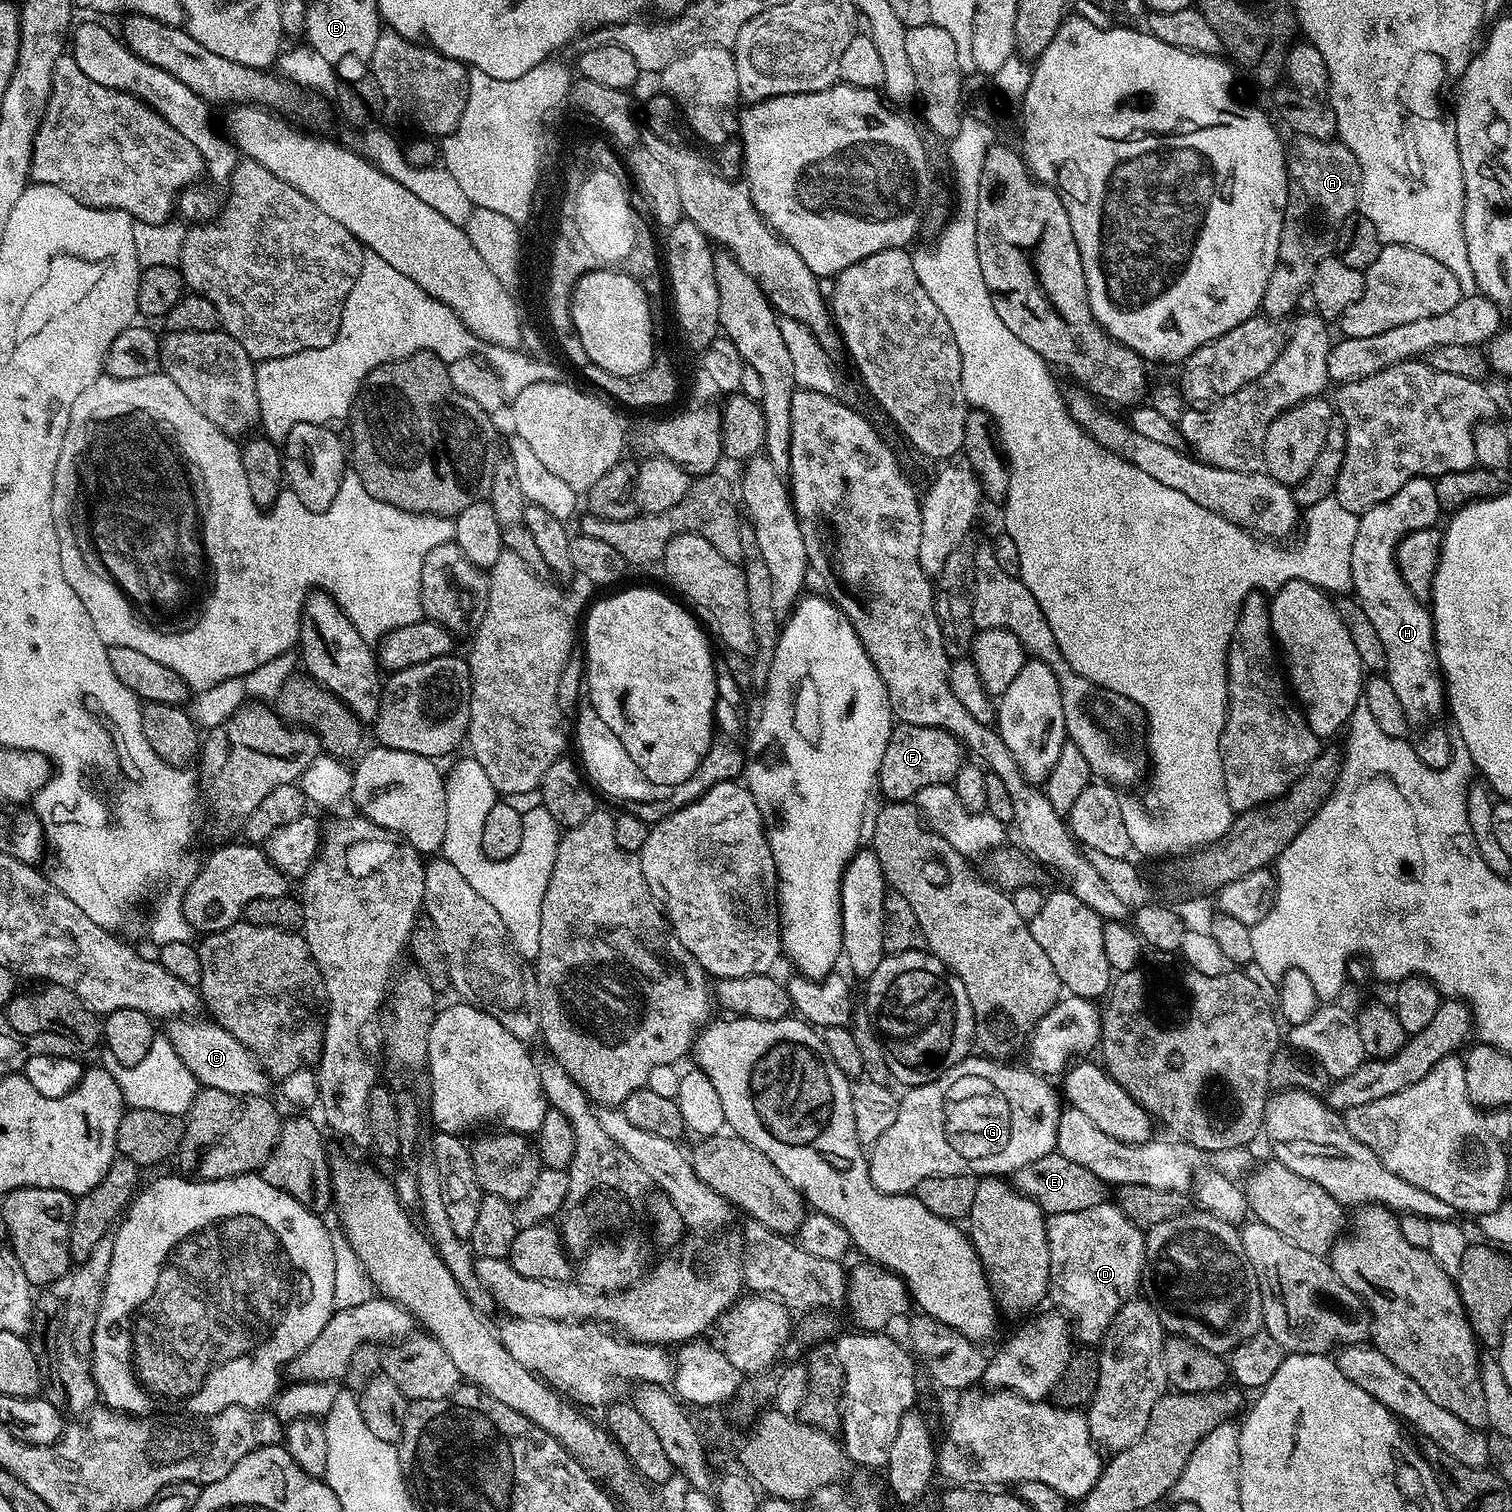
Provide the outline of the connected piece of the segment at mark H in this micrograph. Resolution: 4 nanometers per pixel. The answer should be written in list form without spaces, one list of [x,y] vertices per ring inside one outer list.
[[[1415,476],[1386,502],[1359,513],[1358,534],[1354,534],[1354,550],[1350,554],[1352,592],[1386,650],[1386,675],[1390,686],[1394,686],[1394,694],[1398,694],[1398,702],[1402,702],[1412,748],[1430,768],[1445,768],[1454,760],[1454,744],[1448,741],[1448,732],[1440,721],[1440,715],[1446,712],[1444,678],[1436,663],[1431,613],[1402,582],[1396,561],[1400,539],[1419,528],[1433,527],[1439,516],[1442,509],[1438,506],[1435,483],[1427,476]]]

